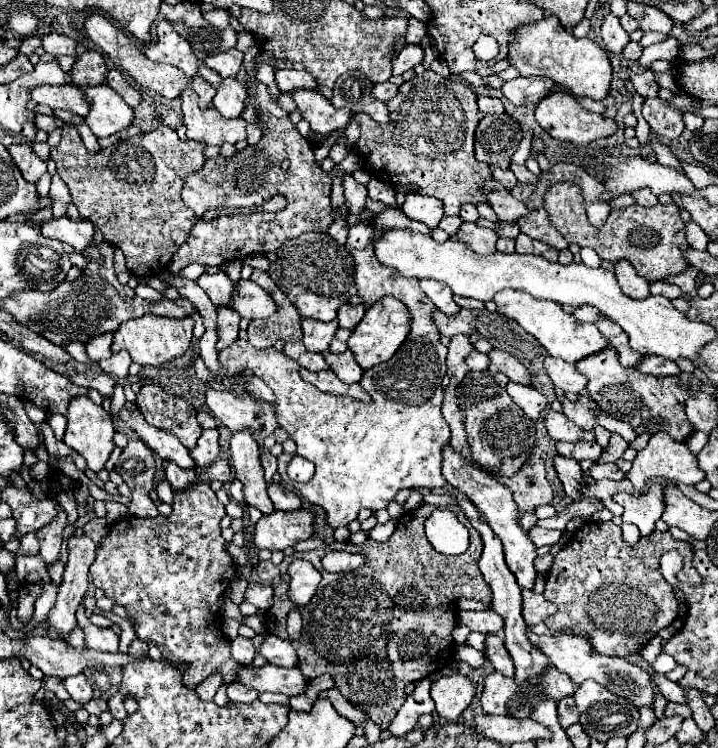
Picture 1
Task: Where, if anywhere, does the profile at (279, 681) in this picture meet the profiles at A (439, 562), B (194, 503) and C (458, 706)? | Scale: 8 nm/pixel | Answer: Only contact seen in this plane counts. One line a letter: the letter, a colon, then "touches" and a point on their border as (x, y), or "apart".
A: touches (302, 672)
B: touches (236, 672)
C: apart

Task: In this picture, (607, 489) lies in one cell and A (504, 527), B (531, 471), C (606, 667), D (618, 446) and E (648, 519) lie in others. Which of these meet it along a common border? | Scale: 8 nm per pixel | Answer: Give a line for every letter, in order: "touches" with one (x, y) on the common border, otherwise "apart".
A: apart
B: apart
C: apart
D: apart
E: touches (617, 503)

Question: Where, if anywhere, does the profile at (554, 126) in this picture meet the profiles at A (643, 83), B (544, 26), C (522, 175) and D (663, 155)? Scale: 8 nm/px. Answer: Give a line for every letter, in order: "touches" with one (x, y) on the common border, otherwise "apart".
A: apart
B: touches (569, 92)
C: apart
D: apart

